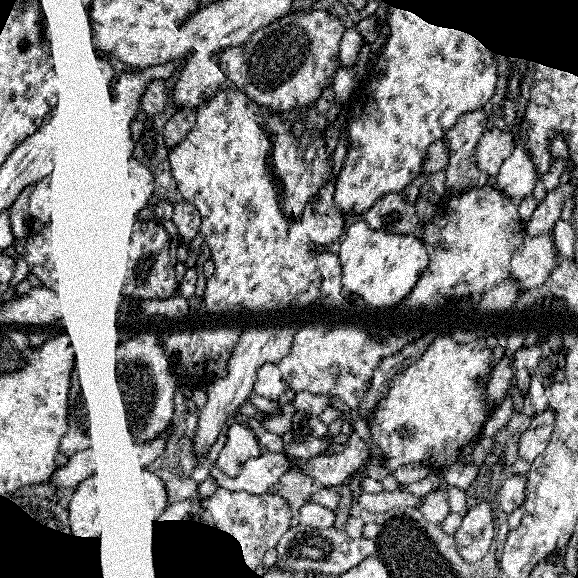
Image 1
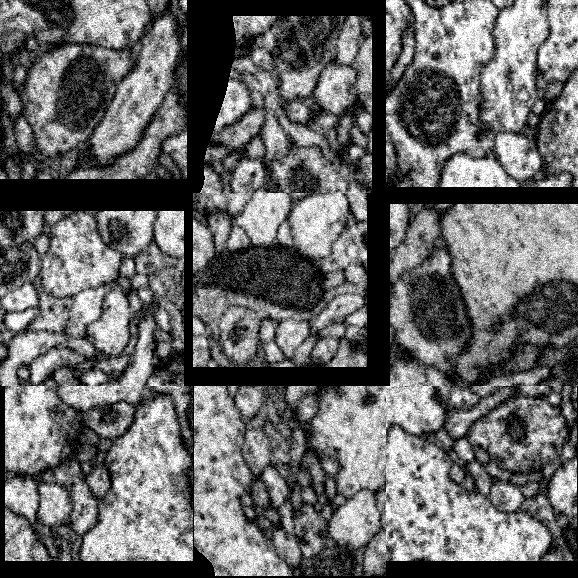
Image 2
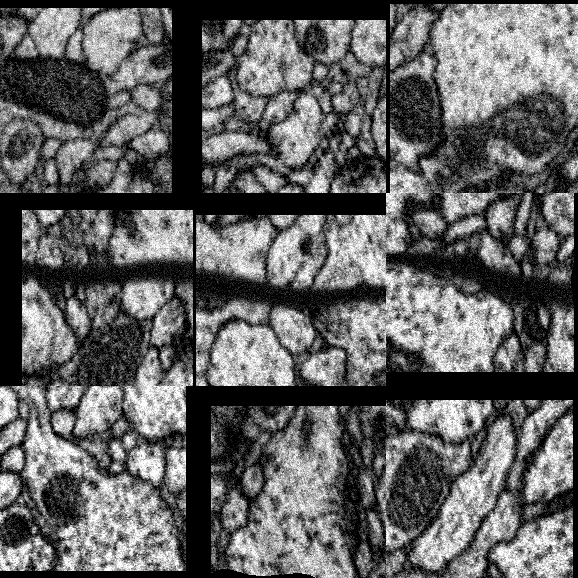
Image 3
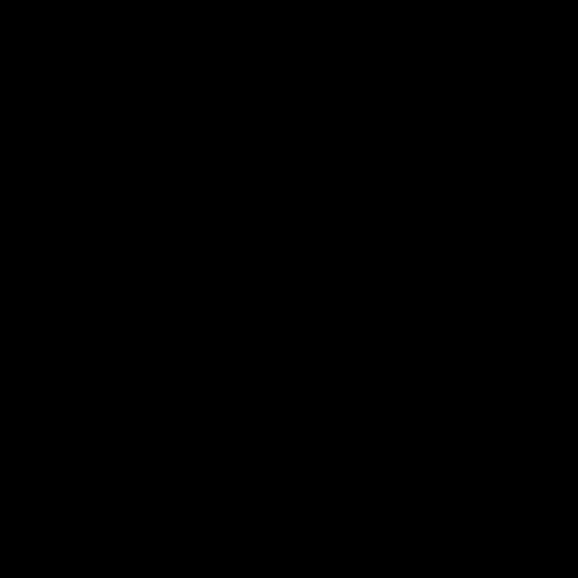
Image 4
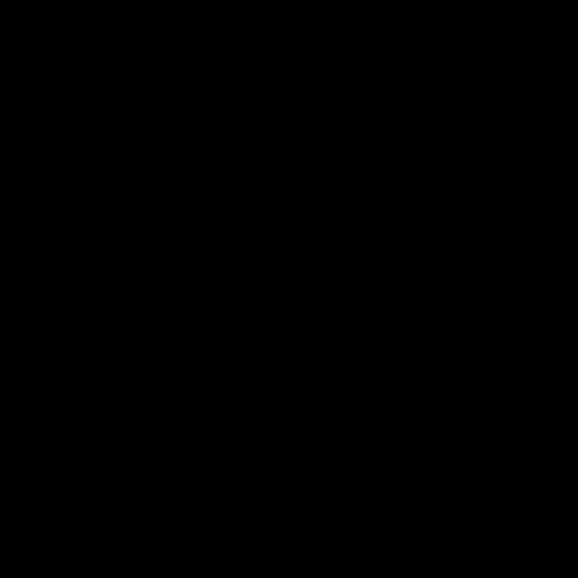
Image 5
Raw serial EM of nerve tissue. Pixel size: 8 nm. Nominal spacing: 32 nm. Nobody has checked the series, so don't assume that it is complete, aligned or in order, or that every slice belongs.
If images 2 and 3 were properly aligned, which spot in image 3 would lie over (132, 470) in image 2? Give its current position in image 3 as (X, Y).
(288, 469)

